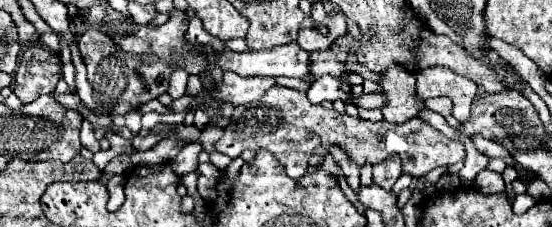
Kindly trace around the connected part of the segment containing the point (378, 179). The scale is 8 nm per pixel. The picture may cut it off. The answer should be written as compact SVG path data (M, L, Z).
M399 156L387 158L385 162L373 166L373 182L375 182L377 186L381 186L383 190L391 190L393 184L397 182L397 178L401 176L401 172L403 172L403 170L401 170L401 160L399 160Z

